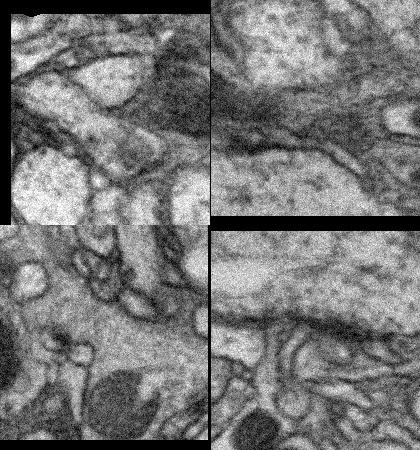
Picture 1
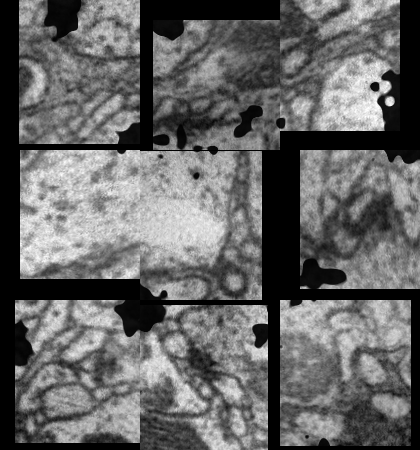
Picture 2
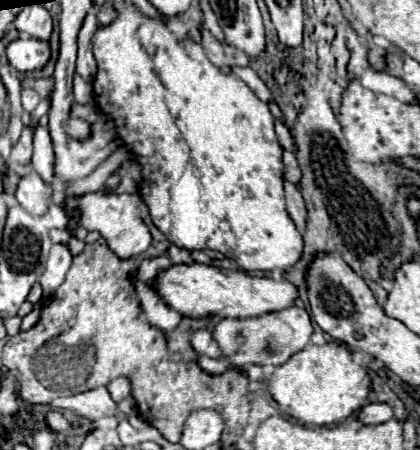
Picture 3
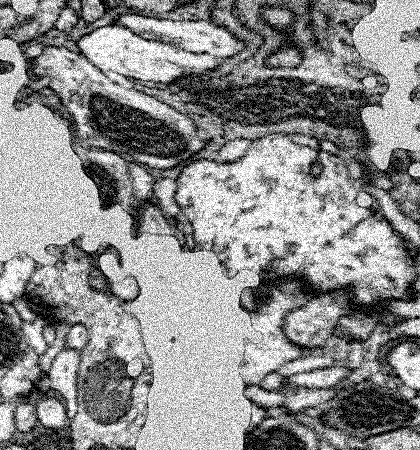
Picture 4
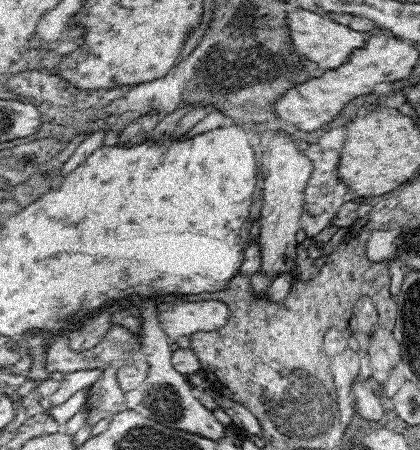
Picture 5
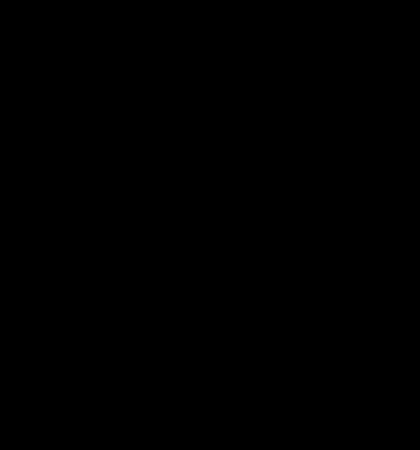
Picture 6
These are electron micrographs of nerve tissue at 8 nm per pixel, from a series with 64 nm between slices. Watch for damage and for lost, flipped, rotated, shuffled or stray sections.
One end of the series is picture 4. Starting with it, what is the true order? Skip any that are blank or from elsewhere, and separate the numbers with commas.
4, 3, 1, 5, 2

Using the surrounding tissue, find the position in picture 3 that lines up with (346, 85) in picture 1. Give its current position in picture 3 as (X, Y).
(331, 77)

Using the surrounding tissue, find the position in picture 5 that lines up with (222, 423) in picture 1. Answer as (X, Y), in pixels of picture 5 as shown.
(199, 394)

